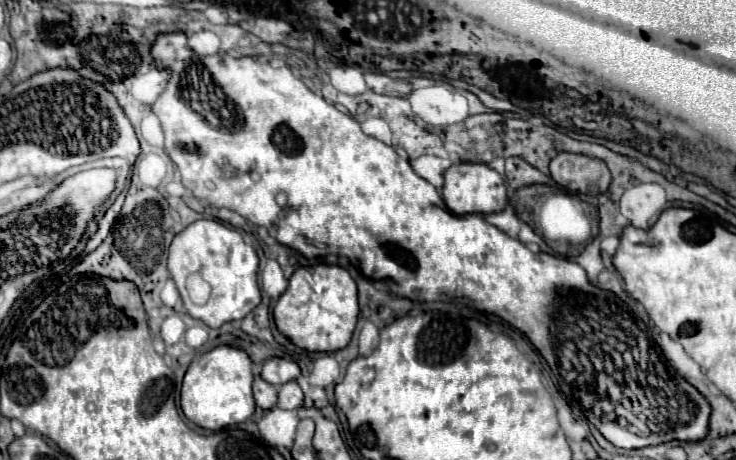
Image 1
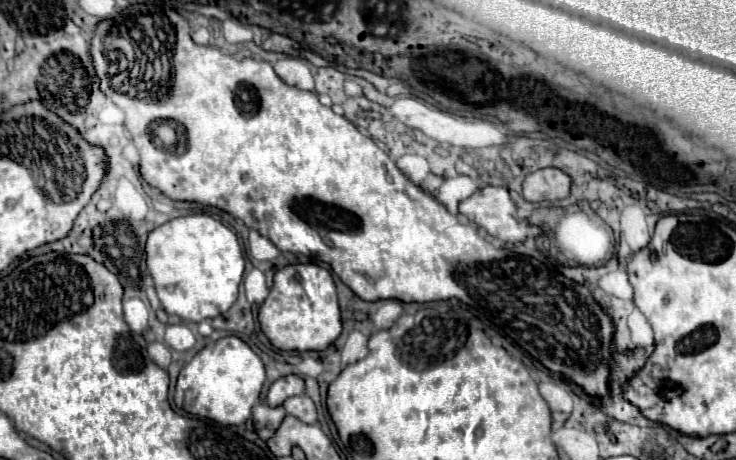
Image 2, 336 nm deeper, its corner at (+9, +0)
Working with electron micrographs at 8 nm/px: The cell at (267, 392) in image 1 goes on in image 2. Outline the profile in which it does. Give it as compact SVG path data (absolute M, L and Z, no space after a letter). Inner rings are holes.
M256 403L252 407L252 421L254 421L254 429L256 429L258 437L264 441L270 439L272 433L282 423L284 415L286 415L284 407L270 407L266 403Z

